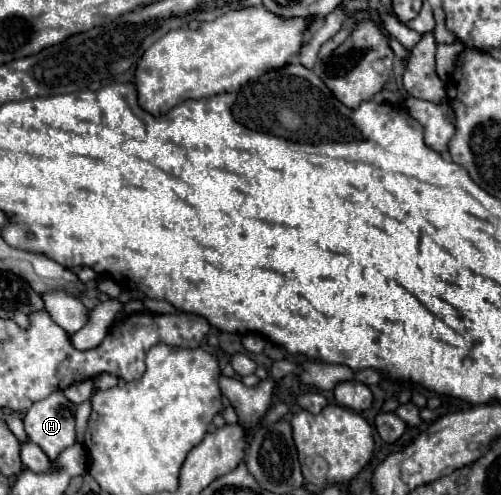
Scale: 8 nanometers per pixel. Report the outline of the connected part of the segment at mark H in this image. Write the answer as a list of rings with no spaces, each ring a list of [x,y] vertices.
[[[54,391],[46,399],[36,401],[24,415],[28,439],[50,459],[56,459],[62,449],[76,443],[74,409],[62,391]]]

